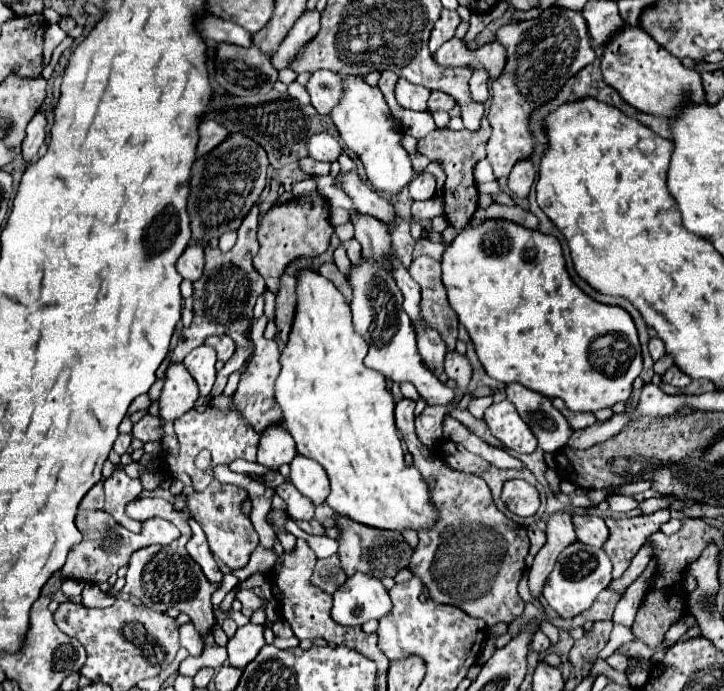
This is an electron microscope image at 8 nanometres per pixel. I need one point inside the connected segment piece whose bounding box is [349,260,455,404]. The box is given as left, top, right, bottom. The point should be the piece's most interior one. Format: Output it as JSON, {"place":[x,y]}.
{"place":[377,314]}

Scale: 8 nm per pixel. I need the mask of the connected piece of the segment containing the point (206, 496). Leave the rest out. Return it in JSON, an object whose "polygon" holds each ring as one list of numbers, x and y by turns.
{"polygon":[[213,480,203,492,193,492,186,499,187,510,189,510,191,518,195,518,199,522,199,526,203,528,203,532,209,540,211,552,223,564,227,564,231,570,245,568,251,552,259,544,259,536,257,536,251,520,241,512,241,502,245,498,247,498,247,492,243,488,233,486,233,484,221,484,221,482]]}

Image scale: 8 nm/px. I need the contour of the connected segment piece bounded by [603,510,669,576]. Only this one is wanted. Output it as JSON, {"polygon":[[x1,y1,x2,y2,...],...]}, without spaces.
{"polygon":[[657,510,653,514,643,514,635,518,605,518,609,528,609,540,605,542,603,550,613,562,613,576,621,576,639,548,647,542,647,538,659,530,659,526,669,520,667,510]]}

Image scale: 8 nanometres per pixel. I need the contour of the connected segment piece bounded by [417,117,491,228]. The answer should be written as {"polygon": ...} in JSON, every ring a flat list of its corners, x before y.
{"polygon":[[486,117,481,120,481,130,479,132,469,132,469,130,433,130,429,136,421,138,417,142,417,152,425,154,431,162,439,162,447,174,445,182,445,216,451,226,455,228,465,228,471,220,471,216,477,210,477,188,475,188,475,178,473,178,473,166,486,158,486,144,491,136,491,124]]}

